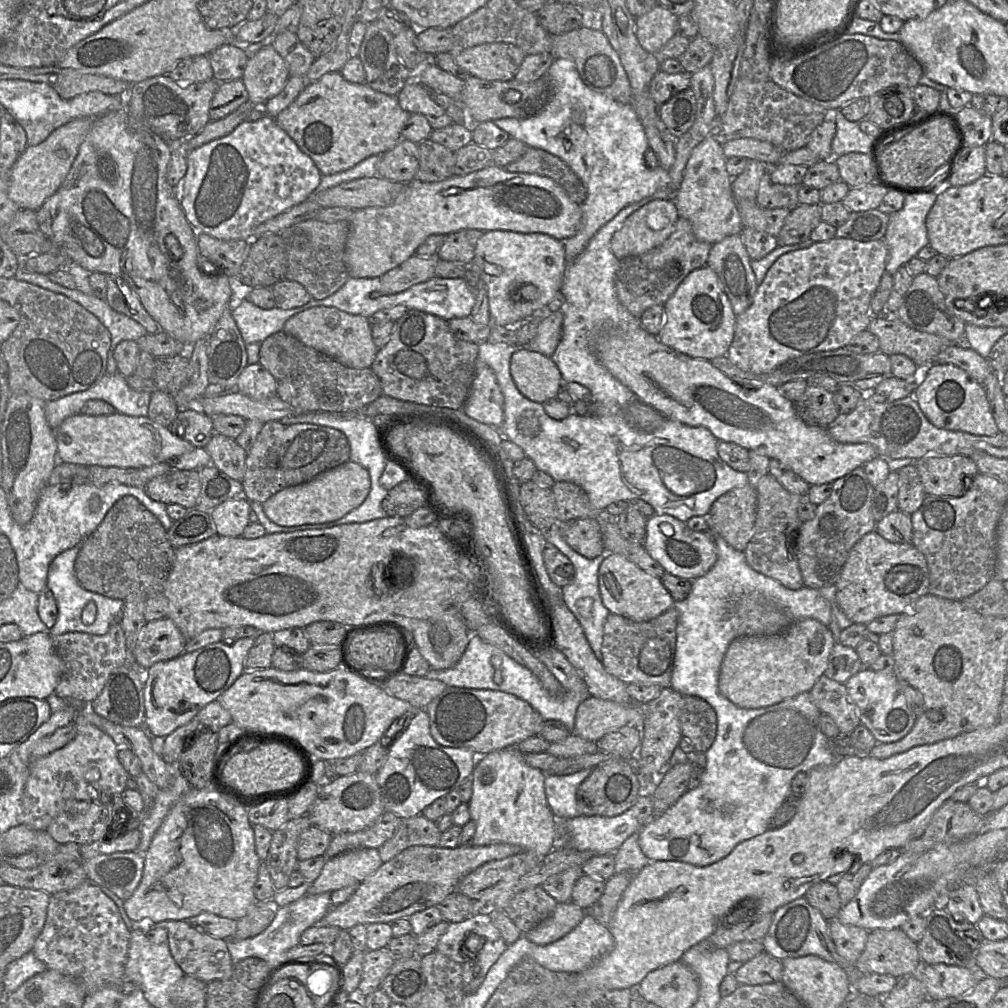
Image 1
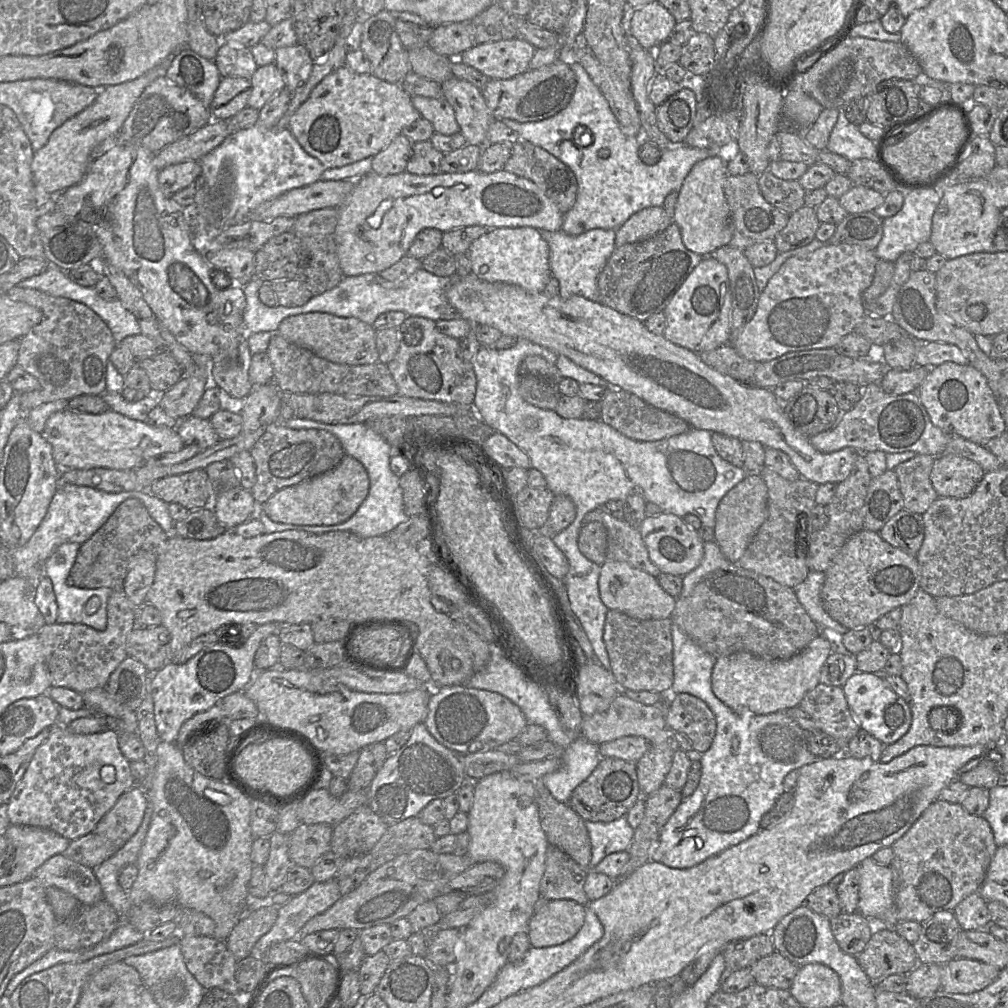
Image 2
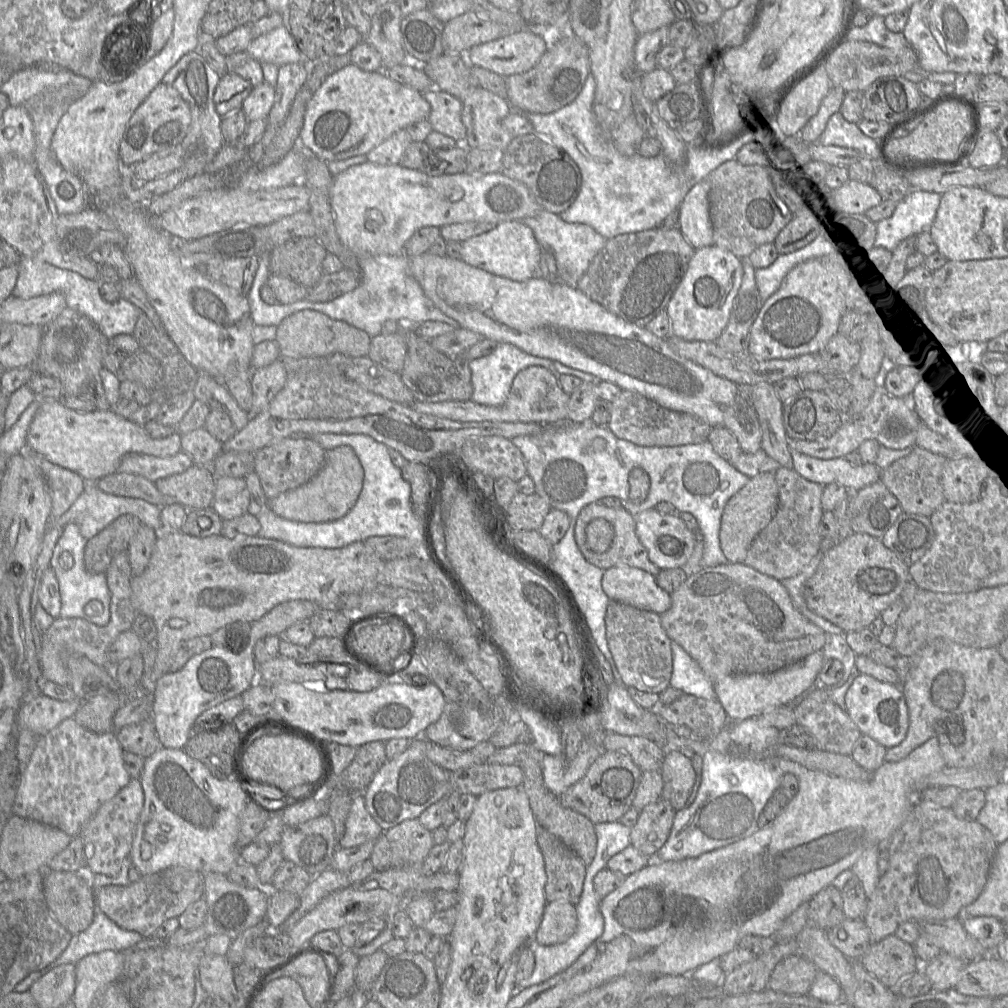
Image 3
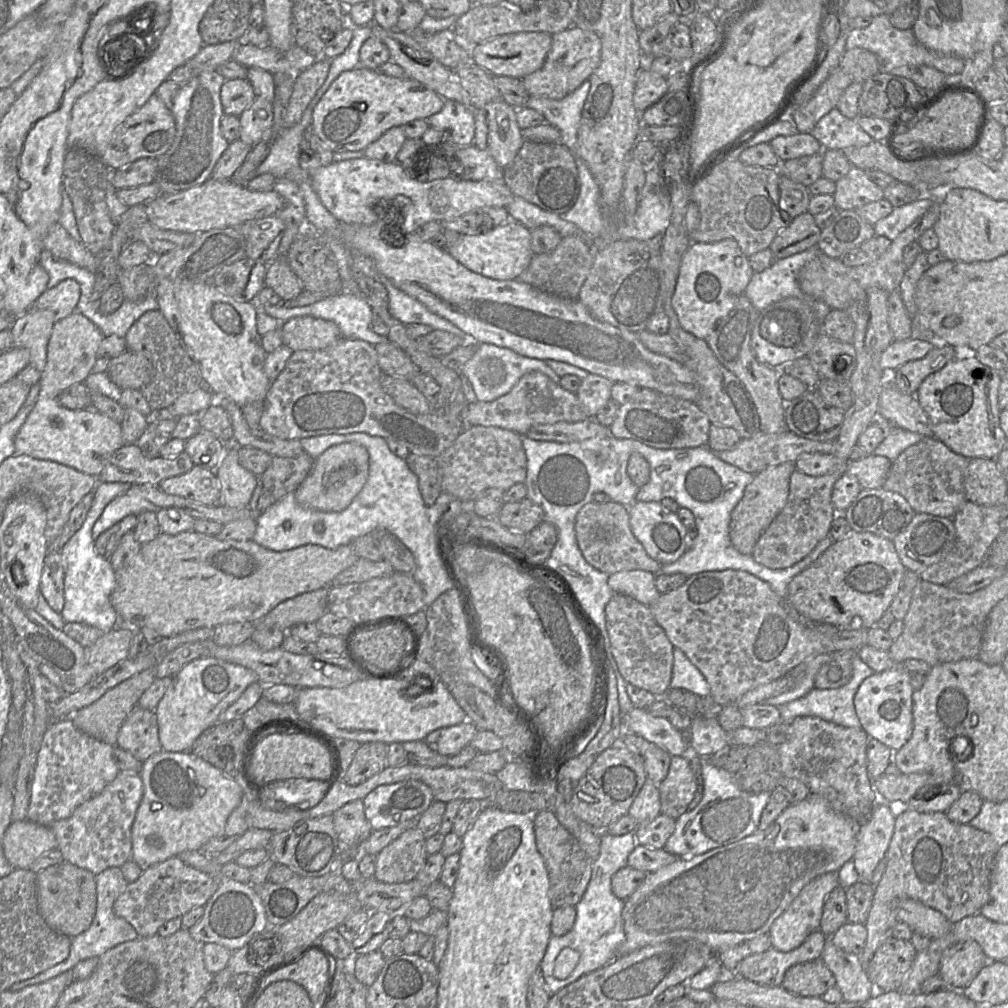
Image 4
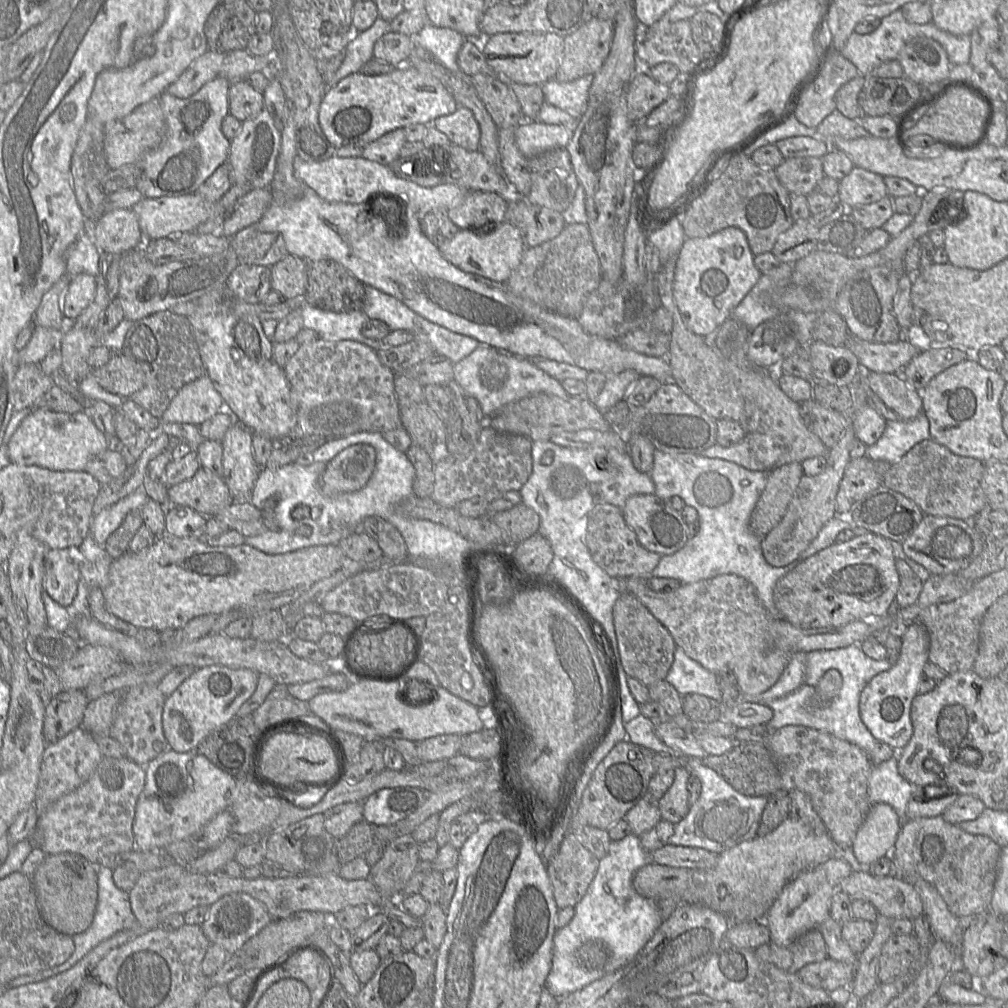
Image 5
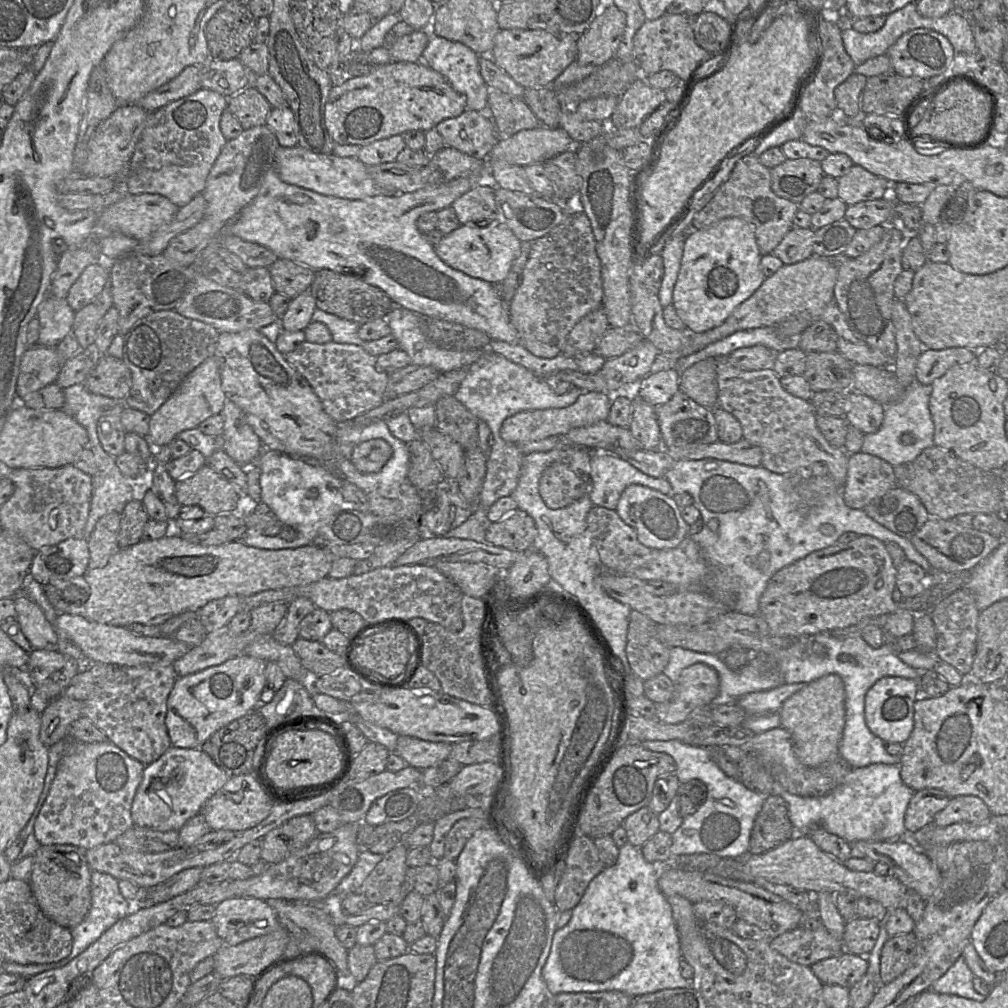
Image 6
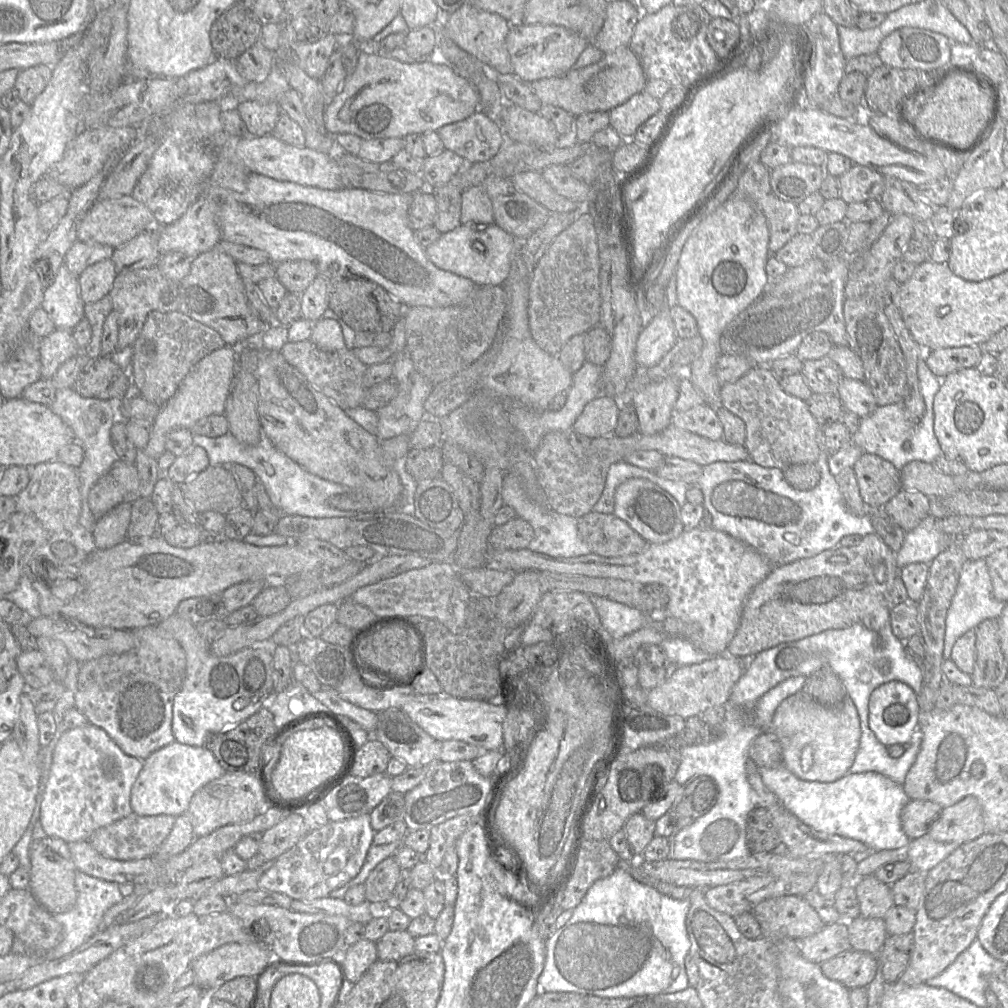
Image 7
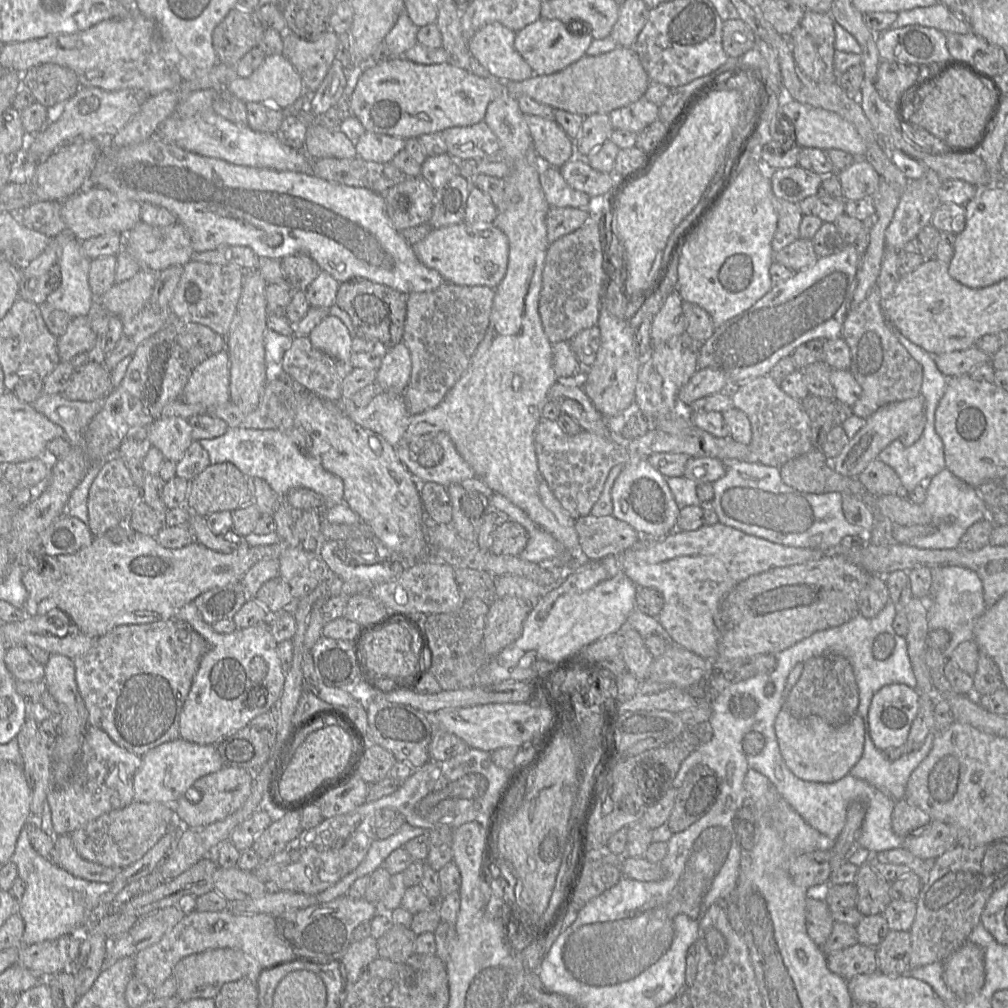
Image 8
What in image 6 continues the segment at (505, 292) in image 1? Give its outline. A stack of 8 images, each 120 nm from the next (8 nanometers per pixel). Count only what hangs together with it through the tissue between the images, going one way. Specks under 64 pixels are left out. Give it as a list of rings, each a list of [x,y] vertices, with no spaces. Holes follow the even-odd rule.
[[[489,222],[460,224],[458,228],[444,235],[434,245],[434,249],[438,257],[448,266],[495,285],[502,284],[506,279],[523,245],[509,227],[501,223]]]

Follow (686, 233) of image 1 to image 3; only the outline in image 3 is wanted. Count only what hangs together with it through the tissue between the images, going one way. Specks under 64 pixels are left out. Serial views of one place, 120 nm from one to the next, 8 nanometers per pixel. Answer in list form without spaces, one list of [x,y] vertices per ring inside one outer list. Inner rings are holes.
[[[678,227],[653,228],[608,239],[576,288],[612,314],[639,327],[666,310],[695,249]]]

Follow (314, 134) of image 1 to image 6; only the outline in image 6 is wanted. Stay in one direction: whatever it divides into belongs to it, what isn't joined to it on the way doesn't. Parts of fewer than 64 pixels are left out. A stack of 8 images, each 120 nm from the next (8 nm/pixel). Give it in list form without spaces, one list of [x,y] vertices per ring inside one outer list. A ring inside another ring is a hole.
[[[422,60],[417,62],[390,61],[387,64],[374,66],[368,74],[347,80],[335,80],[325,104],[324,123],[335,143],[364,146],[410,130],[426,132],[445,119],[459,116],[465,110],[466,96],[458,93],[442,74]]]

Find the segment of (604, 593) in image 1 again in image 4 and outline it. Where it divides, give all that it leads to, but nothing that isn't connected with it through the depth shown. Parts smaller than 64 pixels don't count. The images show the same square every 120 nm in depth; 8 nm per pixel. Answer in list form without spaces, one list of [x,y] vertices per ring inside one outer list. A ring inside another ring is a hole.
[[[619,571],[610,574],[607,583],[614,593],[630,596],[647,606],[660,596],[655,586],[655,574],[649,571]]]

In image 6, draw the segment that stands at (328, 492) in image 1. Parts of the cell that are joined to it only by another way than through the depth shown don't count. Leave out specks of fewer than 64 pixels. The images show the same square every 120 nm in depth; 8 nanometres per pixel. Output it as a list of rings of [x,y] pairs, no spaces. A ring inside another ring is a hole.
[[[370,439],[356,445],[349,460],[356,469],[363,473],[378,472],[391,458],[392,447],[383,439]]]

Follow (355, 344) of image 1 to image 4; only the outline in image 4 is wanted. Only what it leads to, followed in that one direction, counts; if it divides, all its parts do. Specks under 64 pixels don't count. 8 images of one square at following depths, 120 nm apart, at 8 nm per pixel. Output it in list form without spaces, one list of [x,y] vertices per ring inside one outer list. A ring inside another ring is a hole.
[[[300,316],[281,322],[282,344],[293,352],[325,349],[343,339],[338,326],[328,320]]]

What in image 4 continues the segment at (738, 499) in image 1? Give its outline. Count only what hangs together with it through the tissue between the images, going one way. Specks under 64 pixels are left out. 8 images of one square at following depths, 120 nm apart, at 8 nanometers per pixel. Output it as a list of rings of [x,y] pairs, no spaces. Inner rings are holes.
[[[786,462],[754,475],[743,496],[731,512],[729,536],[733,547],[741,554],[750,555],[761,534],[783,510],[789,495],[790,476],[796,470],[794,462]]]

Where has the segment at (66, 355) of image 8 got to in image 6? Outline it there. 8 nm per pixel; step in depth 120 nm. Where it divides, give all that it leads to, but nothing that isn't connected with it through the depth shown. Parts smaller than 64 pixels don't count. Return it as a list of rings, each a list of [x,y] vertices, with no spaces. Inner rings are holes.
[[[29,346],[21,359],[17,397],[23,399],[29,393],[55,383],[60,369],[61,362],[55,347]]]

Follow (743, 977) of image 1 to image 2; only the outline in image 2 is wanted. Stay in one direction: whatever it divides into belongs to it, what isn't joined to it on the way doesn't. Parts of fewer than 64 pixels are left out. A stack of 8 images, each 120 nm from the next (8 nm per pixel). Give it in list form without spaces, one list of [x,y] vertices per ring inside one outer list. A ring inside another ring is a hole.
[[[773,952],[752,964],[750,970],[756,984],[789,990],[799,967],[780,953]]]

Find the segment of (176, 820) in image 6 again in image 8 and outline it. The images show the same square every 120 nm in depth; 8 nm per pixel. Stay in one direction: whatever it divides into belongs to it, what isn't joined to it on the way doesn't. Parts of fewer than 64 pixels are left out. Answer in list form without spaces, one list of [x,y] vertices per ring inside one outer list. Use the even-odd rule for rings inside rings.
[[[178,738],[145,753],[134,775],[134,800],[174,805],[198,779],[223,768],[216,745],[198,745]]]

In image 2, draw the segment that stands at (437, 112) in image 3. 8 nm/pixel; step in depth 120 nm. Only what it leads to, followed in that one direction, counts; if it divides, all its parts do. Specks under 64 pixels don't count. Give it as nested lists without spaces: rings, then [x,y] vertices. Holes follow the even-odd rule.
[[[413,96],[412,104],[419,111],[421,117],[432,123],[436,133],[452,135],[460,131],[455,111],[445,97]]]

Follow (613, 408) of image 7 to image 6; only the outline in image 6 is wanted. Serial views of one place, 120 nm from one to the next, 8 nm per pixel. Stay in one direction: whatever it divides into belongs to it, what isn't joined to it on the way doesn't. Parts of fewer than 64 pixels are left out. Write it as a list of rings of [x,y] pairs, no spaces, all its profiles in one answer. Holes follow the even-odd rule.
[[[585,391],[572,405],[565,408],[528,410],[516,413],[503,421],[500,430],[501,438],[508,443],[514,444],[538,441],[551,436],[564,436],[574,428],[607,420],[612,403],[612,396],[614,395]]]

